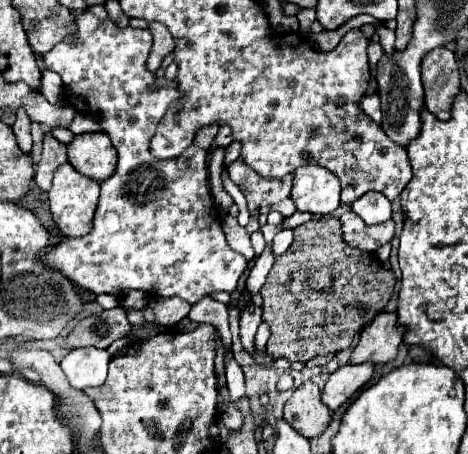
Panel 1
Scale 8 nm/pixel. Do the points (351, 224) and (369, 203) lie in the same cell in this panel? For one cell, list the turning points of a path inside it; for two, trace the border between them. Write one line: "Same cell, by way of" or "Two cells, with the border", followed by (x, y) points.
Two cells, with the border (351, 211), (355, 212), (366, 224), (368, 224), (368, 226), (383, 224), (384, 222), (387, 222), (388, 220), (392, 219)

